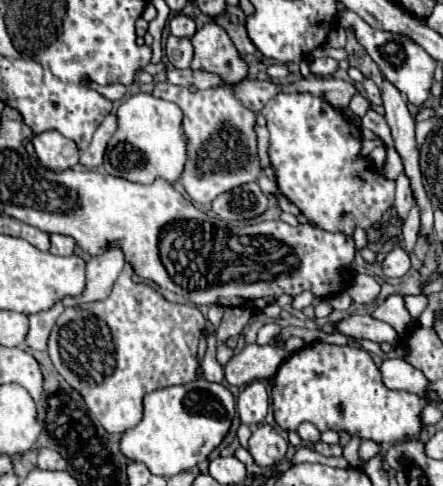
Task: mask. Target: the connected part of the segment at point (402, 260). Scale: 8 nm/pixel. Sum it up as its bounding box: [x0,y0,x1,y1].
[382,247,410,277]

